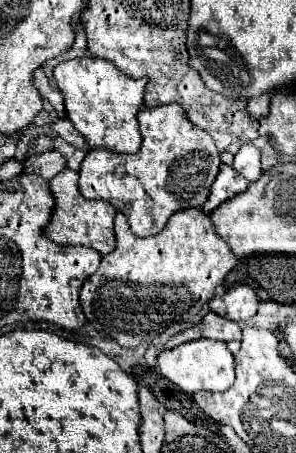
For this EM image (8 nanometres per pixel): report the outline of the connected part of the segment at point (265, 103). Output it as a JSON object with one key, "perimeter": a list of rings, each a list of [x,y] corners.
{"perimeter":[[[268,94],[248,100],[248,110],[250,110],[250,114],[254,114],[254,118],[260,118],[260,116],[268,114],[268,106],[270,106],[270,96]]]}

